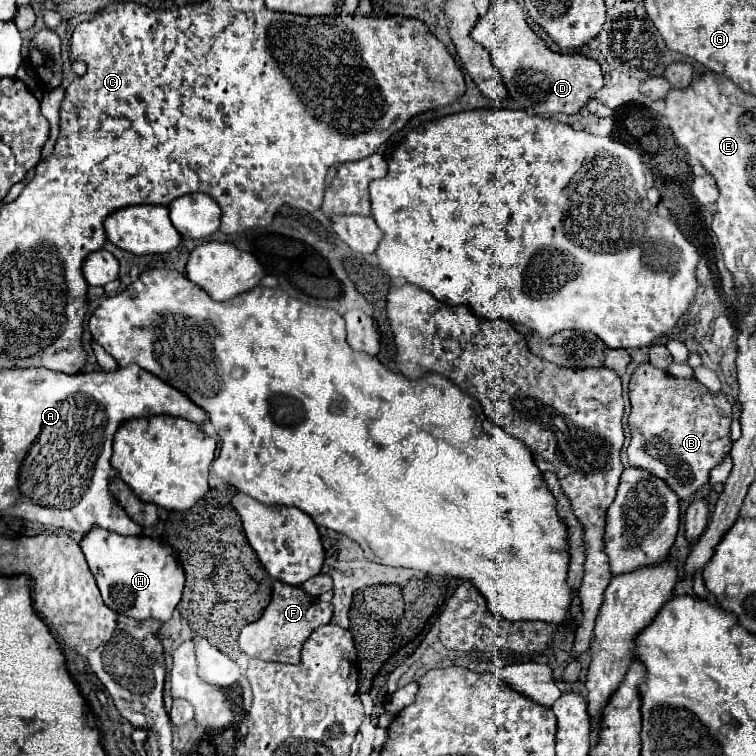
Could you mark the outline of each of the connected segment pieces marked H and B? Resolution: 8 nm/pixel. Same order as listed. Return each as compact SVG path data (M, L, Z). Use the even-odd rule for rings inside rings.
M90 530L80 546L110 610L140 622L168 622L172 618L184 588L184 570L174 548L152 538L124 538L106 530Z
M640 364L630 378L630 416L632 432L626 450L630 466L648 470L662 478L680 500L692 498L706 482L710 470L730 452L732 408L724 394L710 394L700 382L680 380L654 366Z

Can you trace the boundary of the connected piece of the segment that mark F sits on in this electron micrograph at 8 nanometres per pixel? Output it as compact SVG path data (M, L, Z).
M274 582L274 592L272 592L270 604L266 606L264 614L256 622L250 622L240 630L238 646L242 652L246 652L252 658L296 664L296 662L300 662L302 644L308 640L308 636L318 626L328 624L330 618L332 618L330 602L322 602L318 598L304 594L304 590L300 586L288 586L284 582Z

